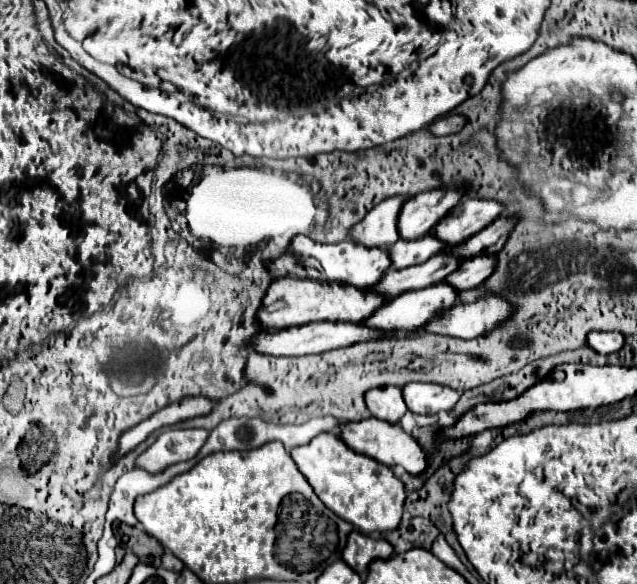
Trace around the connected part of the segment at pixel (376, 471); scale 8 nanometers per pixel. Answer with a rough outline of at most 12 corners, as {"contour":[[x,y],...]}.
{"contour":[[336,433],[294,447],[318,499],[358,531],[398,527],[390,467]]}

